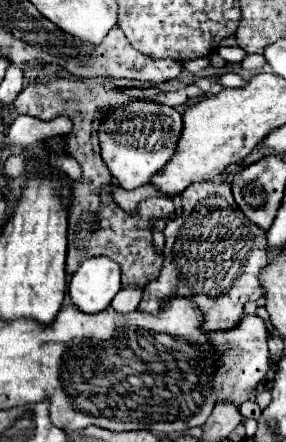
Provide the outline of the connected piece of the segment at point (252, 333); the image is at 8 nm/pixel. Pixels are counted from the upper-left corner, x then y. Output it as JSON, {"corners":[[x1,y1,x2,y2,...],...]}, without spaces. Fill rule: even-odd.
{"corners":[[246,315,238,327,232,331,216,331,210,333,212,345,216,349,214,361,216,361,216,381,214,381,214,391,216,391,216,401,224,399,234,399,238,405,248,399,248,391,256,389,264,375,268,373,268,347,266,347,266,325,258,315]]}

